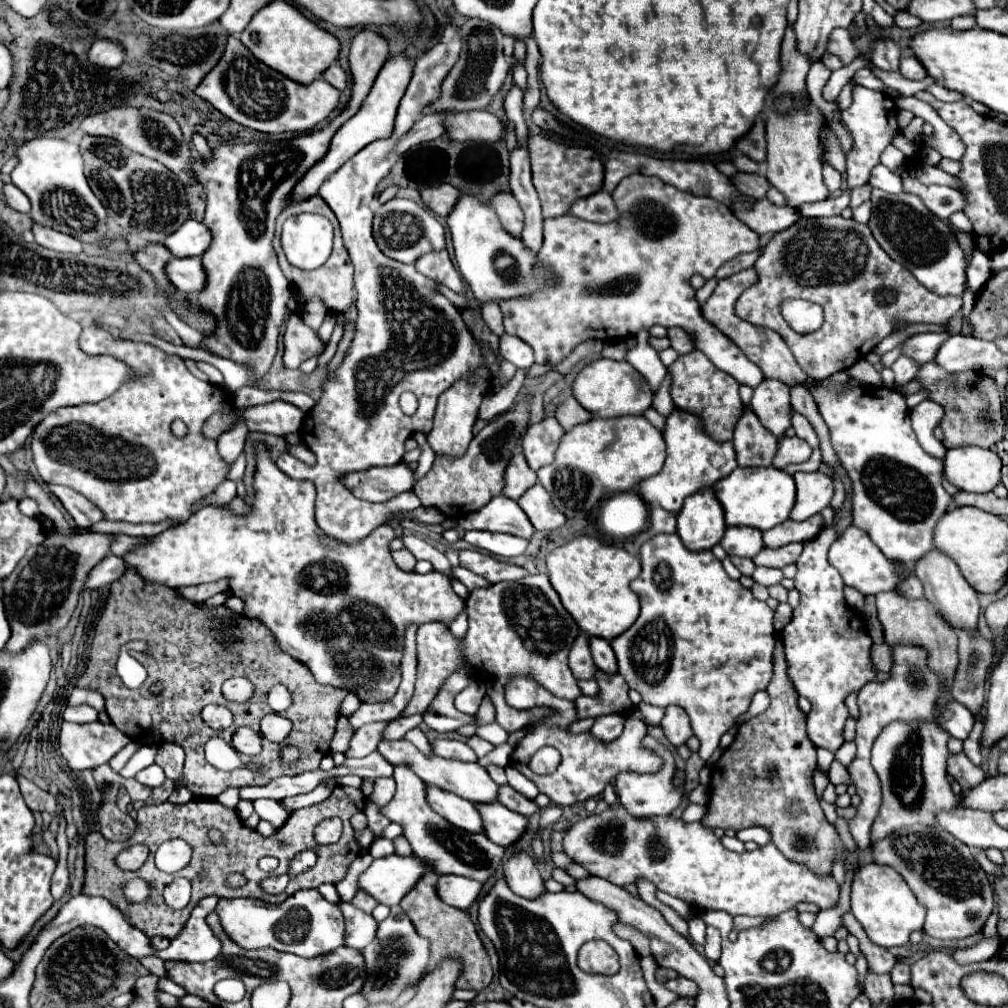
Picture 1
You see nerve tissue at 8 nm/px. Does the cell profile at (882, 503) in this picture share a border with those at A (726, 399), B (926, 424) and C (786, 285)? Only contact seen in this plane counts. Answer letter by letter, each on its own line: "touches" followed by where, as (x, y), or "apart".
A: apart
B: touches (918, 439)
C: touches (828, 376)

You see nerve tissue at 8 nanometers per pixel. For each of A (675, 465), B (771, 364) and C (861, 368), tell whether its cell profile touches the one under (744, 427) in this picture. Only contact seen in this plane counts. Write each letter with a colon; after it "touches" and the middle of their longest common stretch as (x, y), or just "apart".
A: touches (736, 452)
B: apart
C: apart

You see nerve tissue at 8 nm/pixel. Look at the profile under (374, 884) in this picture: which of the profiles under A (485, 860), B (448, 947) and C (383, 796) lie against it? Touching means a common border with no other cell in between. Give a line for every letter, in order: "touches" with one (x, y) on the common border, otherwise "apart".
A: touches (424, 861)
B: touches (414, 885)
C: apart

